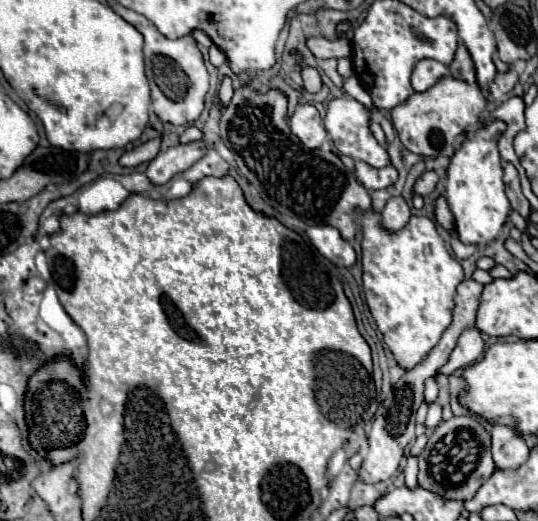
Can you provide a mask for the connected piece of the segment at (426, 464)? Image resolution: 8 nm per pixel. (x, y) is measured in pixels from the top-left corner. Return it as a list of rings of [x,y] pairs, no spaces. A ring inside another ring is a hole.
[[[454,416],[440,422],[426,448],[418,456],[420,474],[418,482],[440,496],[454,500],[470,500],[474,492],[484,484],[484,480],[496,470],[492,460],[492,440],[482,422],[476,416]]]

